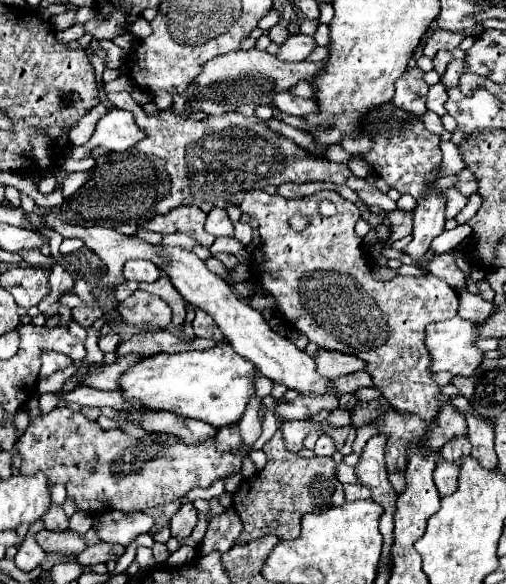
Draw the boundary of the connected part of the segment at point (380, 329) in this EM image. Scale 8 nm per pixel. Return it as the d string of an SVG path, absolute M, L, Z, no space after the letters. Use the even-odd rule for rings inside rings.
M257 188L245 194L241 212L259 222L259 232L265 244L263 262L253 264L255 278L263 290L277 300L279 312L293 324L293 328L303 332L321 348L361 358L367 364L369 376L375 378L375 386L383 392L395 410L403 414L417 414L423 420L433 420L441 402L435 400L439 386L431 380L431 356L423 346L423 330L431 322L457 316L457 292L433 274L419 278L397 276L389 282L377 282L371 274L371 258L365 252L361 238L353 230L355 222L361 218L361 212L353 202L345 200L337 192L317 192L301 198L285 198L281 194L267 194L265 190ZM323 198L335 198L337 212L329 218L319 214L319 202ZM295 214L313 218L305 232L295 232L287 224L287 220Z

